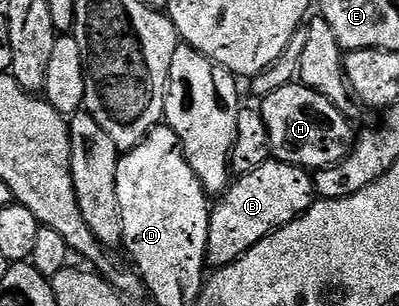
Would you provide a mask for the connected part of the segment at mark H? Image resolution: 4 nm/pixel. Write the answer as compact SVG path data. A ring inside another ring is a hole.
M301 82L289 84L272 94L261 97L260 111L262 113L262 124L266 128L266 137L270 143L270 155L279 164L300 164L307 170L333 168L340 164L351 150L351 121L340 111L333 100L324 98L316 90L304 87Z

